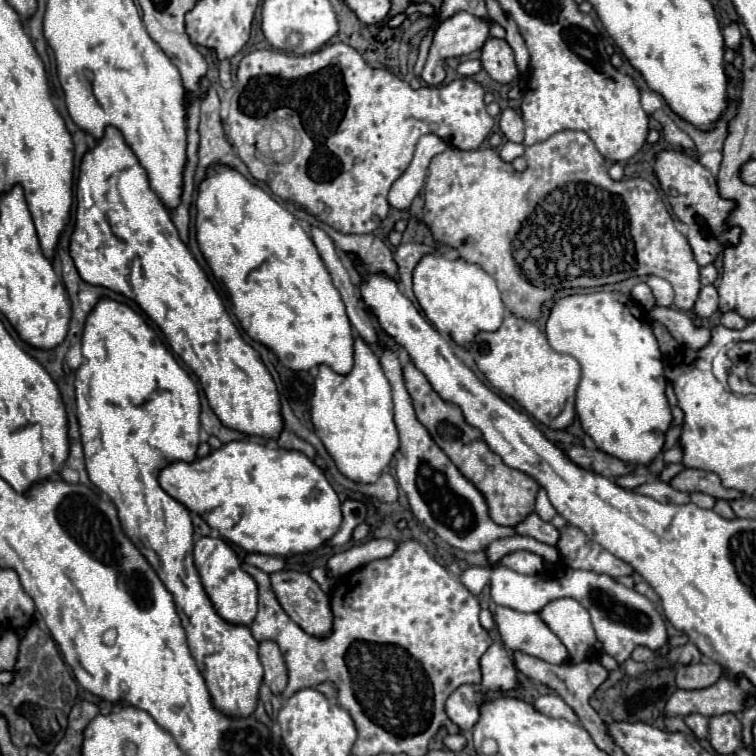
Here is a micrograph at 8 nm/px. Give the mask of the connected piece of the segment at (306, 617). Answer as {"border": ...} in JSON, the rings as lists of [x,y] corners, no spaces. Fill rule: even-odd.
{"border":[[[279,570],[279,572],[271,574],[271,588],[273,588],[281,608],[307,634],[311,634],[311,636],[329,636],[331,634],[333,614],[331,614],[329,596],[319,588],[319,584],[315,584],[315,580],[311,580],[311,576],[307,576],[305,572],[297,572],[297,570]]]}

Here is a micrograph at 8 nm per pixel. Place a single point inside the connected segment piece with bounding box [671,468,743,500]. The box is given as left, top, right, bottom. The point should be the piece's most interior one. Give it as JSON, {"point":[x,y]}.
{"point":[690,480]}

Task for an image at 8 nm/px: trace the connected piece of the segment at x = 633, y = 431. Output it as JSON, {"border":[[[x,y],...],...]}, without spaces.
{"border":[[[593,292],[561,298],[547,318],[547,340],[559,354],[569,354],[581,364],[581,382],[577,388],[575,410],[581,428],[591,436],[595,446],[637,468],[649,466],[663,450],[665,432],[669,430],[673,416],[665,396],[667,380],[663,376],[663,356],[653,336],[651,323],[641,318],[643,310],[630,296],[617,292]]]}

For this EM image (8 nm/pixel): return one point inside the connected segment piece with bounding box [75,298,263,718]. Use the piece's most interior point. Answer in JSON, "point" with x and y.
{"point":[138,410]}

